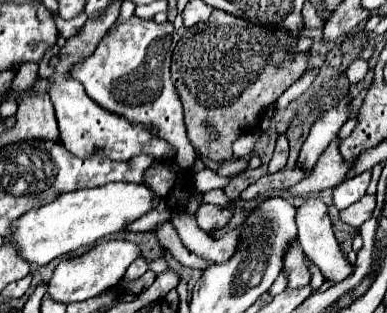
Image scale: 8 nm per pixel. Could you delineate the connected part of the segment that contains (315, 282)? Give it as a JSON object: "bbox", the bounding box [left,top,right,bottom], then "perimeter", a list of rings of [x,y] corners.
{"bbox":[305,257,325,291],"perimeter":[[[305,257],[305,259],[307,261],[307,265],[311,274],[310,285],[313,291],[317,291],[320,286],[323,285],[323,283],[325,282],[324,276],[322,275],[318,267],[312,267],[314,265],[312,261],[310,261],[307,257]]]}

